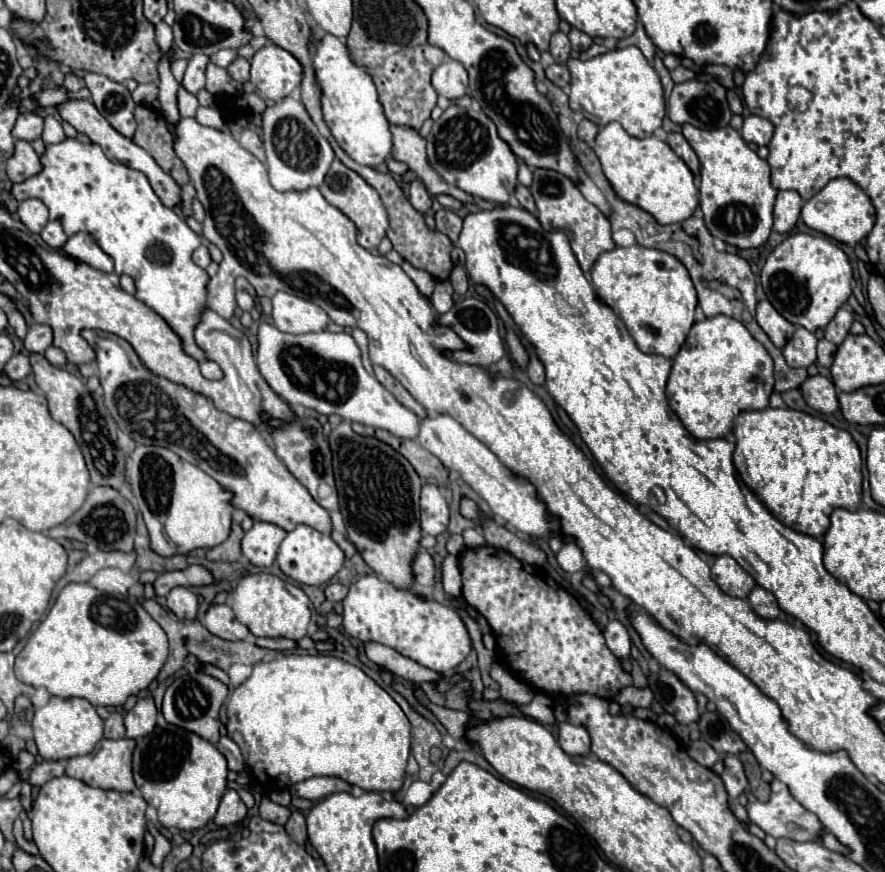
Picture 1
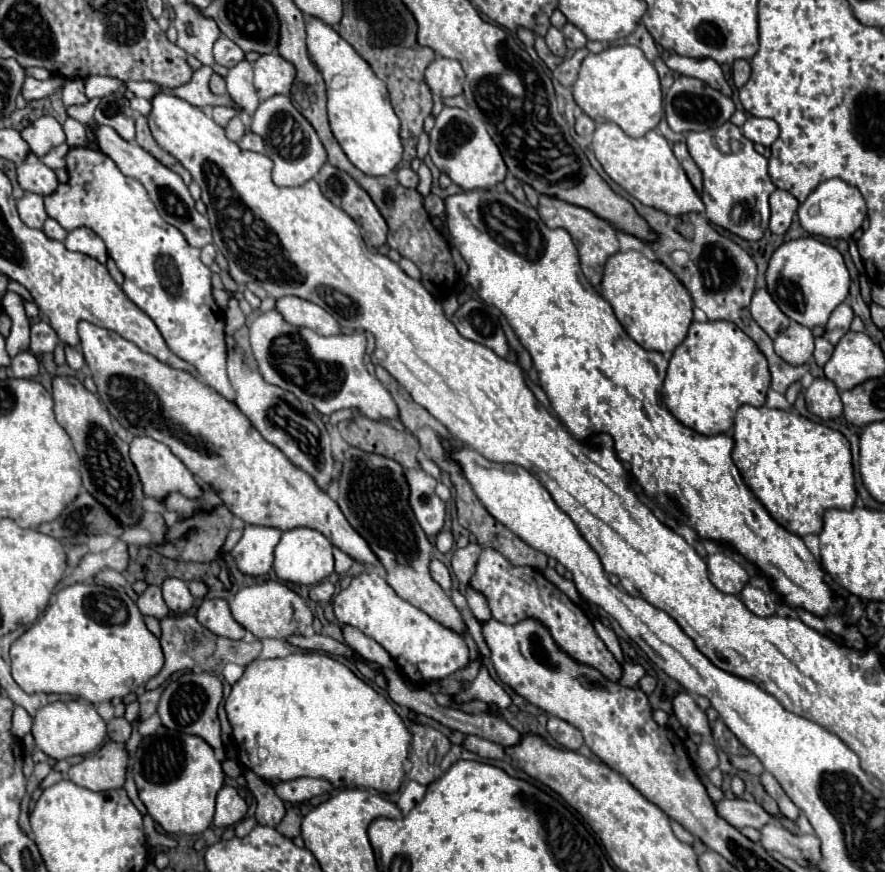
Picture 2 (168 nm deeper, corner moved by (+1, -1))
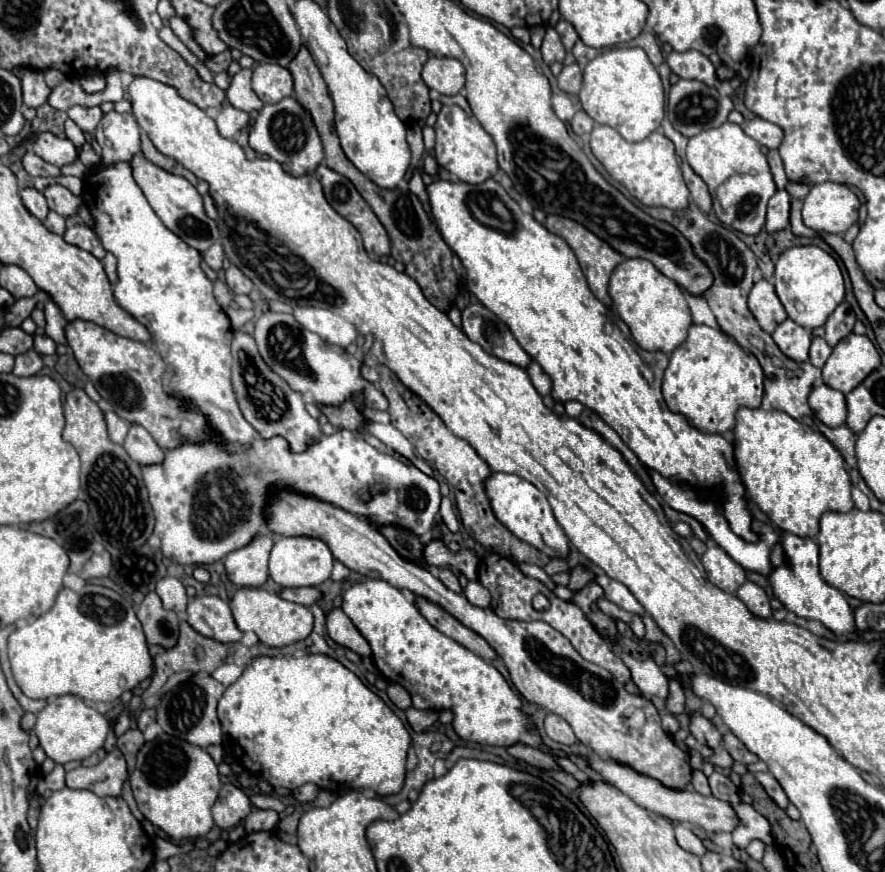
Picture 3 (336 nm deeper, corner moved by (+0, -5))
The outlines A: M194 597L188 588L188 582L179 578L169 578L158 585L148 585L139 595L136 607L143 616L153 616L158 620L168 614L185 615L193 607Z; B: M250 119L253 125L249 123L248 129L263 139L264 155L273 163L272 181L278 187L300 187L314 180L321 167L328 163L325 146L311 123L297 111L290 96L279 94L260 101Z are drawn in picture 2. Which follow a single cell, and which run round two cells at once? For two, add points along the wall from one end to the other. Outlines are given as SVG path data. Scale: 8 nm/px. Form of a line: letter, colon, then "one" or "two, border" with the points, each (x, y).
A: two, border (161, 586), (162, 598), (170, 613)
B: one

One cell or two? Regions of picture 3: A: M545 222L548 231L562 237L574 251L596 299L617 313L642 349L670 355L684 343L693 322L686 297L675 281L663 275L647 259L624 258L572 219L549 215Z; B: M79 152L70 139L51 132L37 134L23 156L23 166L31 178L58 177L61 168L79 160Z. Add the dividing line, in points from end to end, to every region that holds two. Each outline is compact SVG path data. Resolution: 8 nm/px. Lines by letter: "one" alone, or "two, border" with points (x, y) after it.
A: two, border (625, 258), (612, 271), (608, 282), (608, 293), (613, 309)
B: two, border (29, 147), (48, 162), (61, 167)

